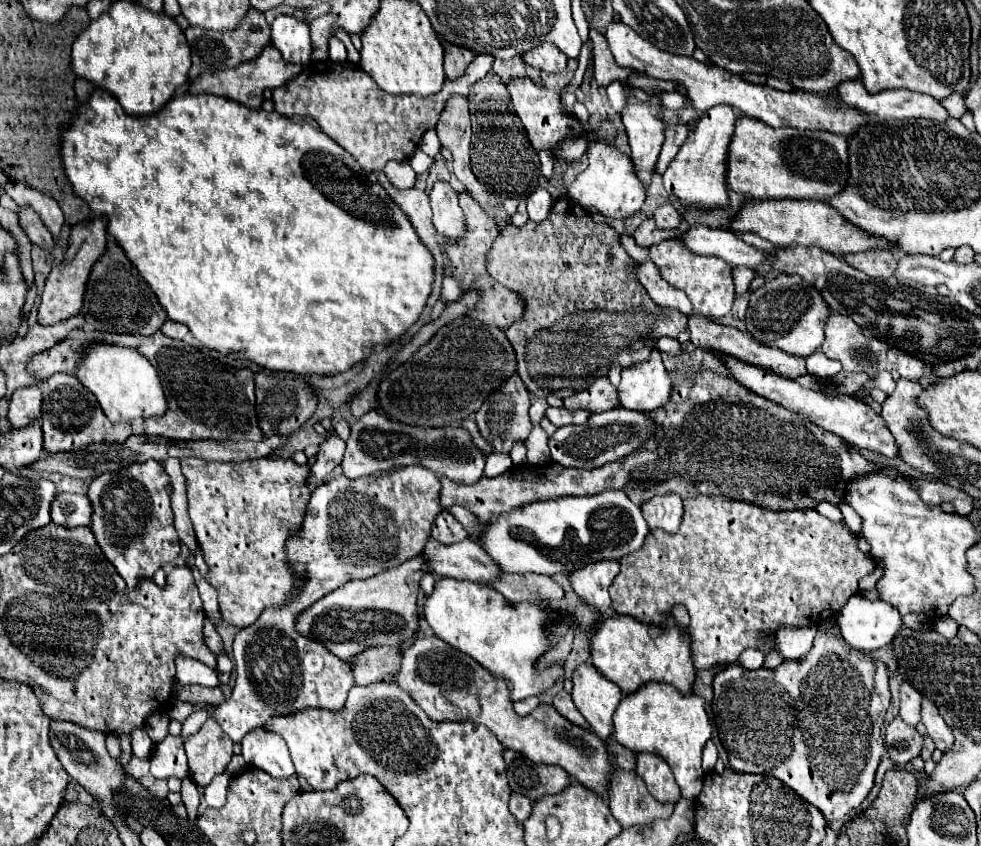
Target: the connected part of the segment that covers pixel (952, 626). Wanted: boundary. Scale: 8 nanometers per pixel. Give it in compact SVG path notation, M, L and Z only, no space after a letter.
M945 615L943 619L939 619L939 621L935 623L935 631L937 631L941 637L945 637L945 639L955 637L955 635L957 635L957 629L959 629L959 625L957 625L949 615Z

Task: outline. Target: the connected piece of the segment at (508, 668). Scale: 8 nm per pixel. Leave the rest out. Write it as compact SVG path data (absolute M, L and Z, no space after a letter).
M439 579L435 591L425 599L423 617L435 635L465 655L473 657L493 679L505 679L511 685L511 701L549 691L563 677L563 661L555 661L547 669L537 669L537 661L551 649L549 625L559 623L551 615L547 599L519 601L517 607L495 589L457 579Z

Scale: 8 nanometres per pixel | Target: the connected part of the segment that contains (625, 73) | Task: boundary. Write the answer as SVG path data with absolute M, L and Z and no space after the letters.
M597 31L589 33L593 41L593 53L595 53L595 81L599 87L607 87L613 79L627 79L632 73L639 73L630 67L619 67L613 61L613 55L607 47L607 41Z

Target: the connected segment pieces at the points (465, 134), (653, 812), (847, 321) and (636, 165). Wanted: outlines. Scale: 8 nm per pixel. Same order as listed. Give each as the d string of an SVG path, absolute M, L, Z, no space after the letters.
M453 95L453 97L449 99L449 103L447 103L447 107L445 107L445 111L443 111L443 115L441 115L441 119L439 119L439 123L437 123L435 129L437 129L437 135L439 135L439 139L441 139L441 145L447 147L447 149L453 153L453 173L455 173L455 177L461 181L461 185L465 187L465 191L487 211L489 217L493 217L495 221L509 221L509 215L507 215L507 211L503 209L503 203L501 203L495 195L487 193L485 185L481 185L481 183L477 181L477 177L473 175L473 171L471 167L469 167L469 141L471 141L472 137L472 128L471 123L469 123L467 99L461 97L461 95Z
M613 737L603 739L603 743L607 745L609 755L615 759L615 771L609 777L609 805L613 811L613 817L621 823L621 827L633 827L633 825L647 825L653 819L669 818L673 813L675 803L659 803L655 797L649 795L645 783L641 777L637 777L635 773L635 751L619 745Z
M831 315L827 319L827 323L825 323L825 341L823 341L821 349L829 359L841 361L845 371L857 371L857 373L865 371L865 373L869 373L869 377L875 377L877 371L881 371L881 369L885 369L885 371L895 369L905 379L929 377L931 383L935 383L935 375L933 375L933 371L927 363L923 363L917 357L911 357L911 355L907 355L907 353L903 353L895 347L889 347L887 343L879 341L867 329L859 327L851 317L845 317L845 315Z
M653 93L647 103L641 103L639 99L633 99L633 97L629 97L627 103L629 105L623 111L623 125L629 137L631 163L637 179L647 189L655 173L655 163L663 143L665 125L659 119L663 105Z

